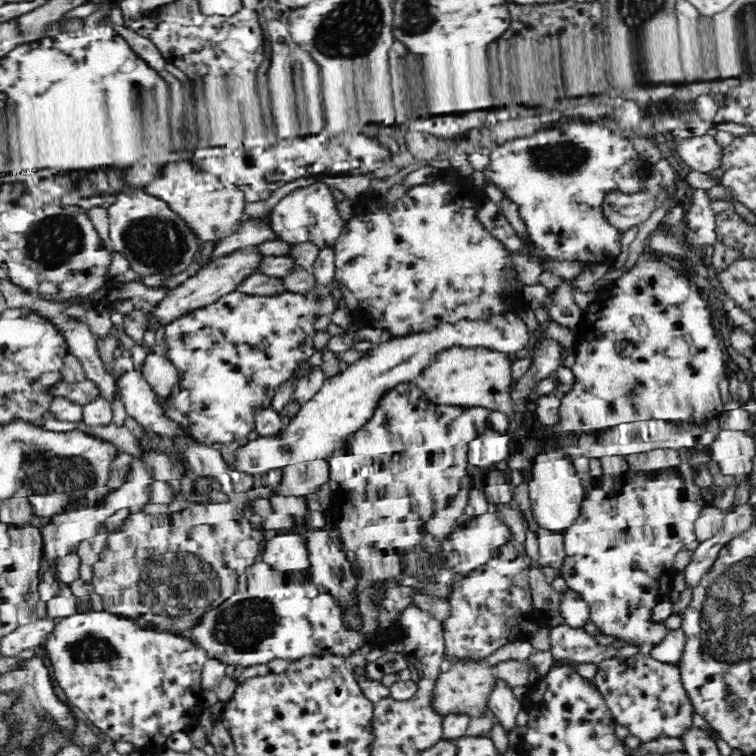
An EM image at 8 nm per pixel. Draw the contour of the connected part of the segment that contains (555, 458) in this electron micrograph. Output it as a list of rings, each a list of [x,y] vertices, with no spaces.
[[[560,453],[537,455],[531,468],[532,479],[527,482],[530,507],[529,524],[544,531],[562,533],[573,526],[581,515],[582,503],[585,497],[584,484],[578,477],[572,461],[562,457]]]

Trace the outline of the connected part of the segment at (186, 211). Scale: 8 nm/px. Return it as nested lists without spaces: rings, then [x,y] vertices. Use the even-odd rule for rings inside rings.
[[[188,160],[170,162],[162,168],[160,176],[140,188],[142,192],[172,192],[172,194],[152,194],[164,200],[194,229],[202,241],[216,243],[218,238],[232,234],[238,222],[245,218],[243,214],[246,202],[244,193],[236,186],[226,186],[218,176],[212,176]]]

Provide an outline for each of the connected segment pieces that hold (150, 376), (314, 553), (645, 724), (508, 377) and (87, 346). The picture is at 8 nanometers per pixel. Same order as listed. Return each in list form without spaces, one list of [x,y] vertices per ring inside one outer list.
[[[154,352],[142,360],[138,372],[158,397],[166,397],[178,380],[174,365],[166,357],[156,355]]]
[[[306,524],[301,532],[309,568],[312,568],[314,581],[326,585],[341,600],[348,600],[355,588],[355,579],[350,571],[350,563],[334,543],[332,536],[324,528],[314,528]]]
[[[642,651],[630,658],[612,658],[598,664],[595,684],[605,696],[614,721],[629,728],[642,744],[660,737],[681,737],[692,724],[693,704],[681,683],[679,667],[662,664]]]
[[[452,347],[450,350],[441,352],[420,376],[416,377],[418,385],[432,401],[444,405],[475,406],[485,405],[490,410],[499,410],[504,414],[510,412],[510,392],[515,378],[513,375],[513,362],[508,352],[490,350],[484,347]]]
[[[86,323],[68,324],[64,328],[68,337],[67,347],[79,358],[88,379],[93,380],[100,390],[100,395],[111,402],[114,390],[114,377],[108,375],[102,367],[102,357],[96,337]]]

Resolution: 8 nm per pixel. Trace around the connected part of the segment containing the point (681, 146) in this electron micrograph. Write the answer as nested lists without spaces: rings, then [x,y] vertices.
[[[672,130],[669,133],[674,137],[672,140],[674,140],[678,156],[693,171],[708,173],[718,164],[721,149],[716,145],[712,136],[680,137]]]

